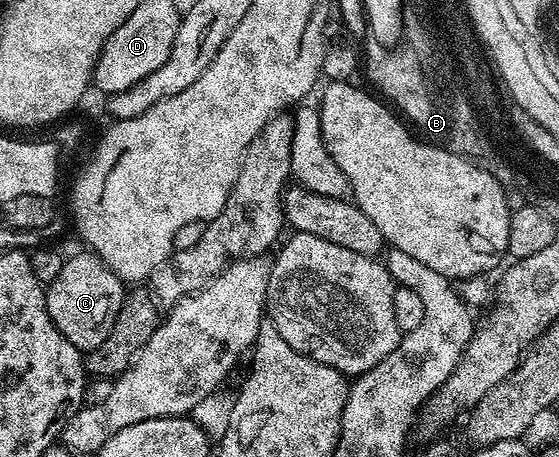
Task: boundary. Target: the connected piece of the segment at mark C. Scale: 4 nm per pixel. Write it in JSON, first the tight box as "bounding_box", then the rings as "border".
{"bounding_box":[45,250,127,354],"border":[[[80,250],[66,259],[63,270],[45,288],[45,309],[51,322],[82,354],[88,354],[107,342],[111,326],[123,306],[127,288],[94,252]]]}

